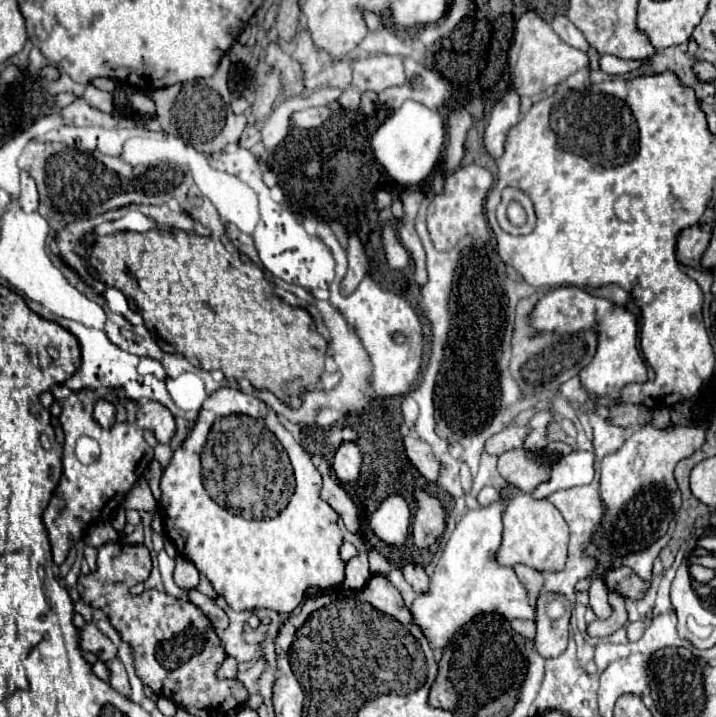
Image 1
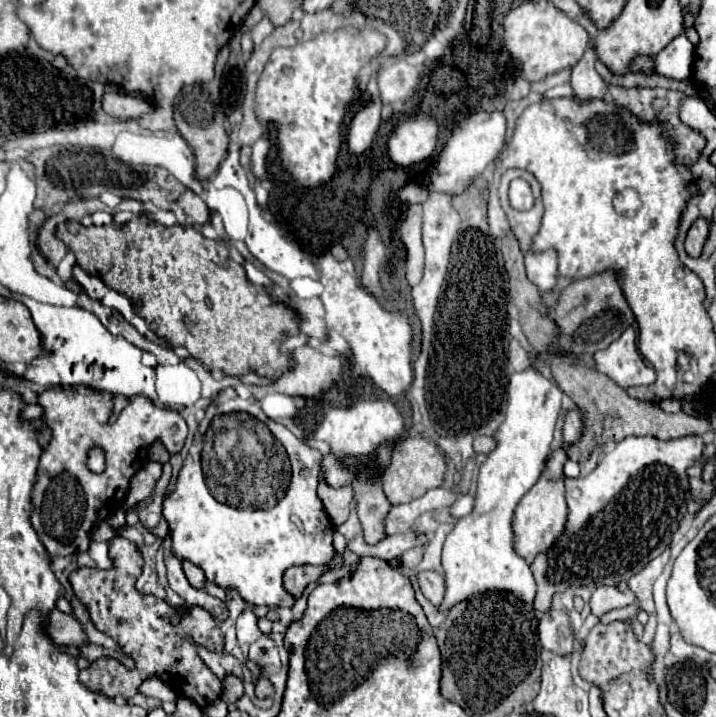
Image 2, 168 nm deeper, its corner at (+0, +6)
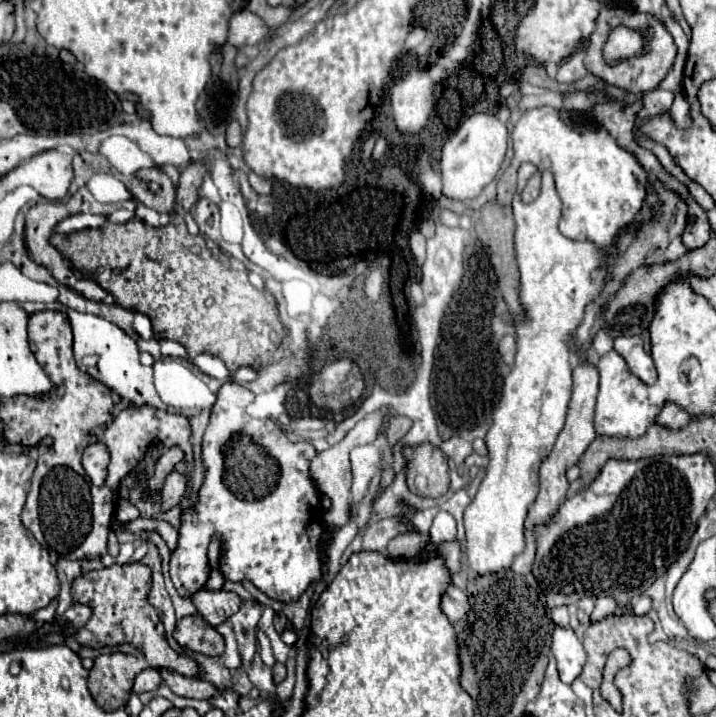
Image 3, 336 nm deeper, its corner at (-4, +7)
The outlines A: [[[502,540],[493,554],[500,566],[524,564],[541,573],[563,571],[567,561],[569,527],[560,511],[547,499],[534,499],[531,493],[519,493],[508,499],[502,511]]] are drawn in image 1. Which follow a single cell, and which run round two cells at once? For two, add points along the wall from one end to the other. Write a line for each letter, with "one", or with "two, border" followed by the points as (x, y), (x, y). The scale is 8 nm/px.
A: one

